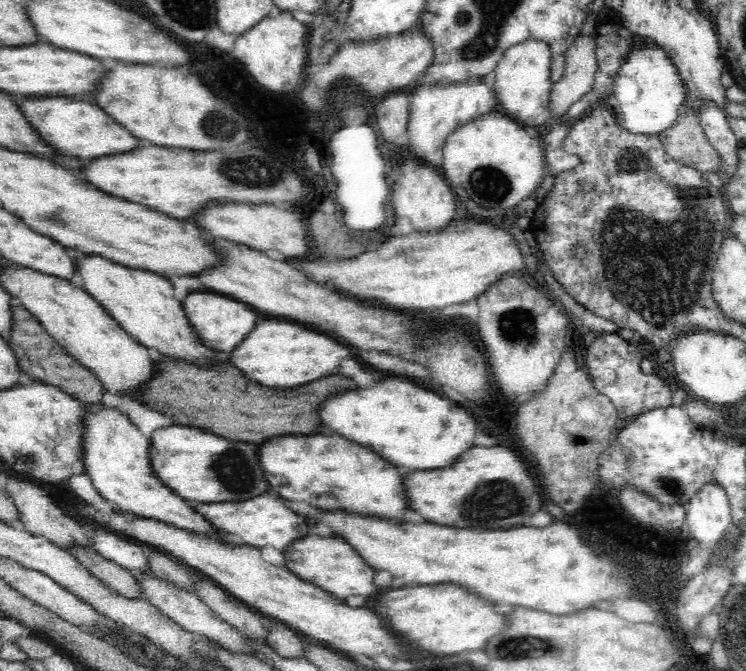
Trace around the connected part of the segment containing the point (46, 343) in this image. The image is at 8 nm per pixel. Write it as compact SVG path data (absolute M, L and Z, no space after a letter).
M13 306L12 313L12 332L6 339L16 353L20 369L24 371L27 380L58 387L85 403L100 402L103 399L104 386L99 378L62 349L45 328L42 328L41 321L36 316L32 316L23 306Z

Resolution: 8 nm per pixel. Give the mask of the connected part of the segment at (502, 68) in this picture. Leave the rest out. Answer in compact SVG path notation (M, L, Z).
M528 37L527 40L519 41L518 44L506 49L502 58L497 62L493 70L491 82L500 97L501 112L509 113L512 118L522 124L538 126L549 120L551 86L550 80L552 51L549 41Z

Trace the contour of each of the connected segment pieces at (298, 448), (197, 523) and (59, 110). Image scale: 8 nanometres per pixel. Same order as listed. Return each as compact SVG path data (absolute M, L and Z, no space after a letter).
M324 434L320 435L286 435L281 436L276 439L266 440L266 442L262 442L262 444L258 447L258 451L260 451L260 462L261 468L264 468L266 472L266 479L268 479L268 483L270 484L270 490L272 492L276 492L278 496L282 496L282 498L286 500L300 500L300 502L306 502L306 504L312 504L312 506L318 506L318 508L322 508L322 510L344 510L347 514L352 515L368 515L370 518L380 518L380 519L394 519L397 522L402 522L402 518L404 518L404 514L408 512L408 508L412 507L412 501L410 501L410 497L408 497L408 491L406 491L406 482L402 482L402 474L392 466L392 464L388 464L388 462L384 462L380 454L376 456L372 448L366 448L364 445L358 445L357 442L348 441L348 439L344 437L340 437L338 434L332 434L330 436L324 436Z
M114 407L88 412L84 436L86 474L90 476L94 490L102 498L124 512L159 520L190 534L222 540L222 529L217 528L208 517L204 517L204 513L197 512L190 500L178 496L156 475L149 457L150 440L140 432L126 413Z
M30 97L18 100L21 111L28 117L33 128L40 133L40 137L50 142L54 148L60 149L69 156L81 158L102 158L125 154L136 150L138 140L130 134L129 129L105 112L95 102L77 102L71 97Z

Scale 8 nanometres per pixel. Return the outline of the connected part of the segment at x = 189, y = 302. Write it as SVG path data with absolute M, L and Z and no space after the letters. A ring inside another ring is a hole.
M196 292L190 294L182 300L185 309L185 315L192 321L193 328L196 329L197 335L201 337L209 348L216 351L230 353L244 340L250 331L257 326L258 314L256 310L250 309L250 306L243 304L241 301L233 300L230 297L224 297L221 294L204 294Z

